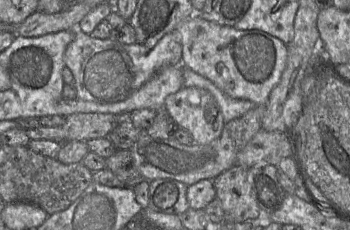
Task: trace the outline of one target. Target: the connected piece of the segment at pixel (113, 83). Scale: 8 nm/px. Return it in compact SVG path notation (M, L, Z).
M78 28L64 54L65 66L74 77L77 99L109 104L123 101L135 93L163 67L181 65L182 45L176 31L163 36L152 49L112 39L95 39Z

